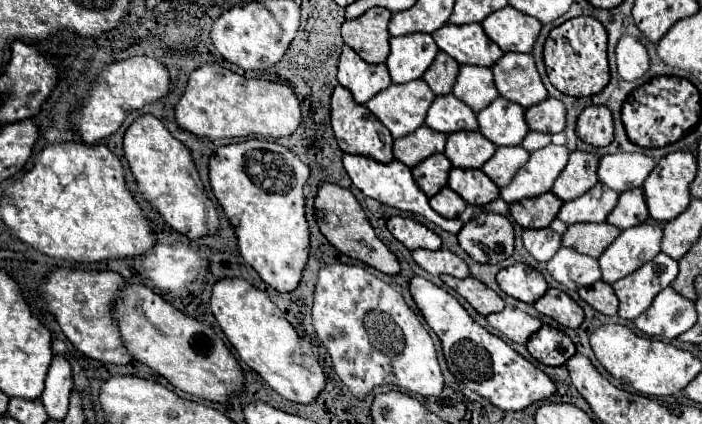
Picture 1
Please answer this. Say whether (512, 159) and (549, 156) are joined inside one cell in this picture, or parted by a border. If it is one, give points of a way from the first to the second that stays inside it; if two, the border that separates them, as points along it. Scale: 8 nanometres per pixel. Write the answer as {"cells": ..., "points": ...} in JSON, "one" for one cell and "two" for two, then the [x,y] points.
{"cells":"two","points":[[500,189],[505,188],[505,186],[508,186],[513,181],[515,174],[517,174],[517,172],[527,163],[527,160],[529,160],[530,153]]}

